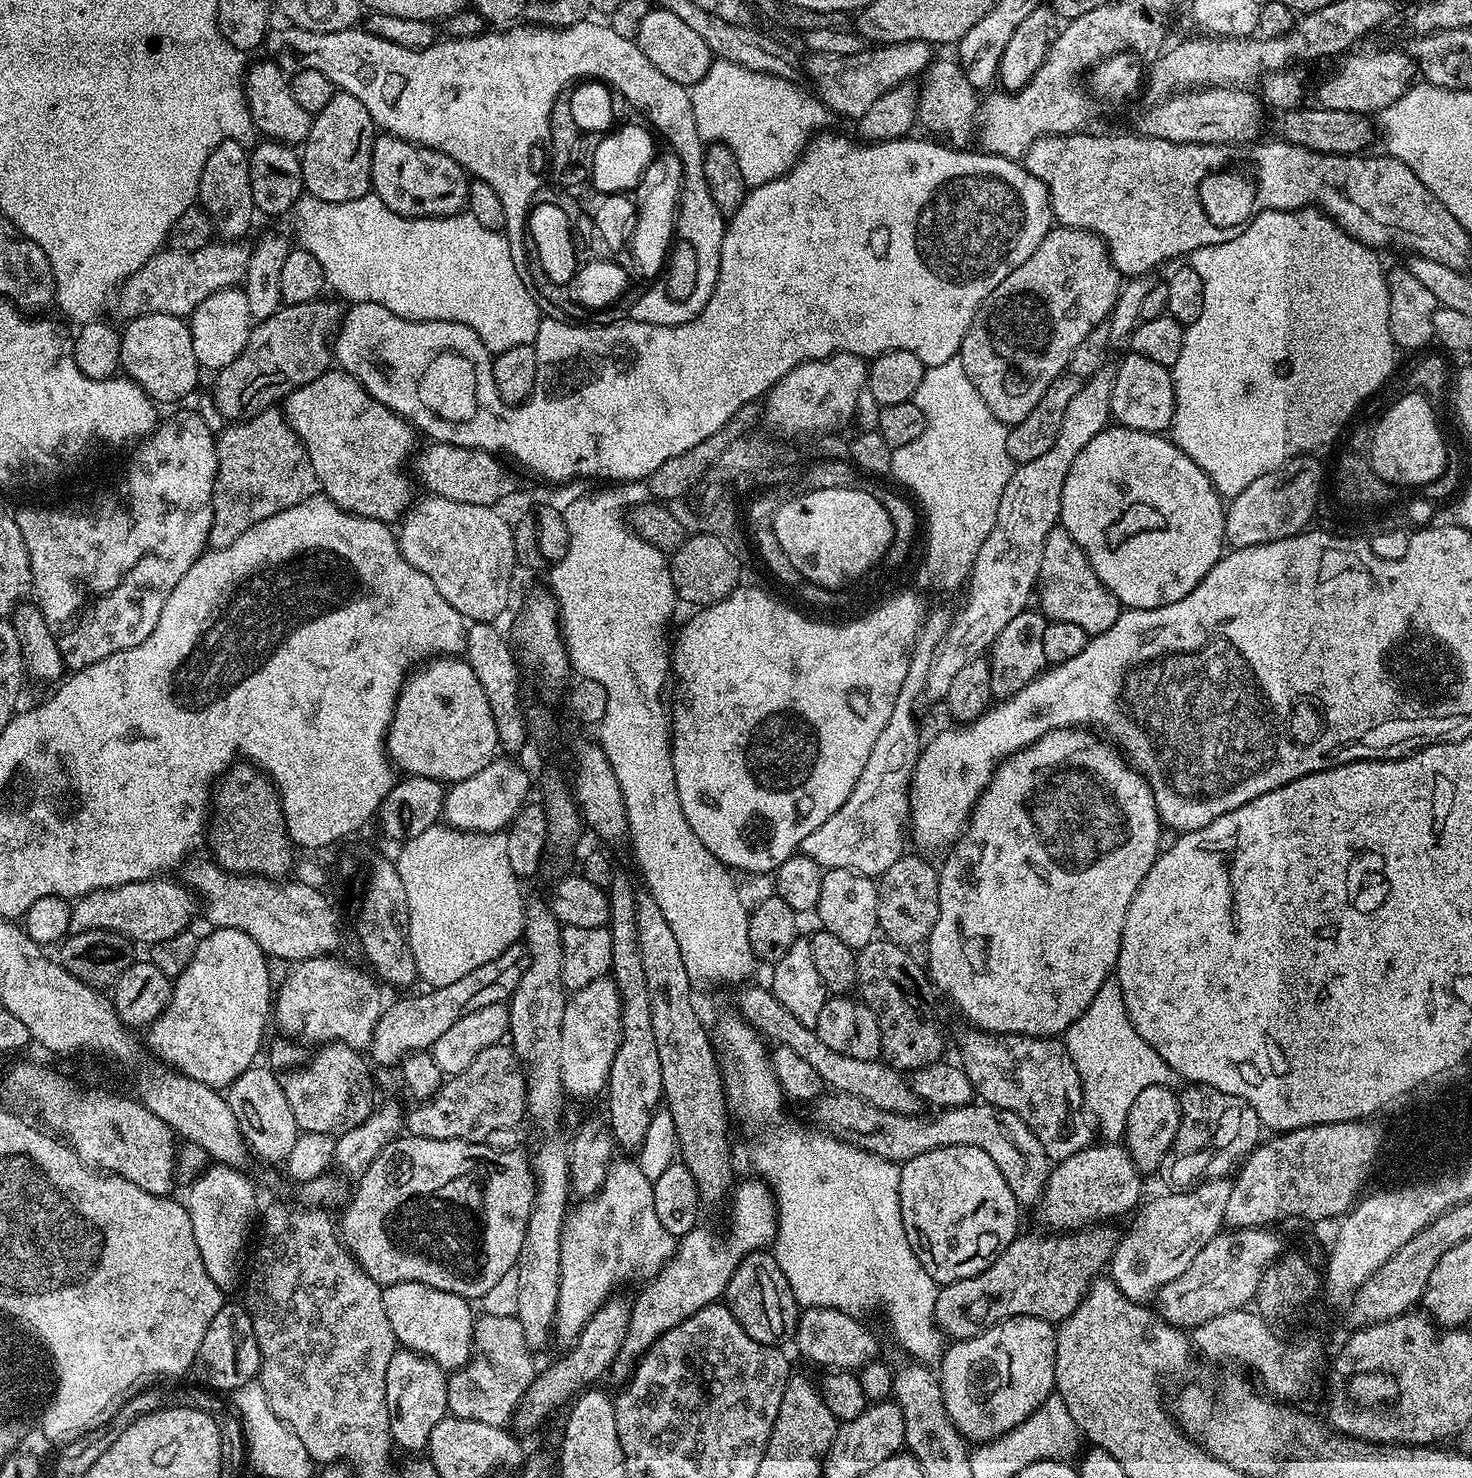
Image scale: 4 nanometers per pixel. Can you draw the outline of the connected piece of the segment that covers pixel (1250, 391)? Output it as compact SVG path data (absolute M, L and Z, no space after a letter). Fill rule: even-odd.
M1315 206L1296 208L1293 212L1263 212L1244 227L1238 238L1211 244L1191 253L1192 268L1198 270L1198 278L1202 278L1202 314L1198 314L1194 323L1187 325L1182 354L1178 354L1178 362L1170 370L1176 395L1176 413L1172 419L1170 439L1208 475L1221 497L1233 498L1242 494L1259 475L1282 467L1295 456L1319 453L1323 444L1330 443L1343 430L1344 423L1355 414L1356 407L1363 400L1370 399L1391 378L1392 371L1396 368L1398 346L1390 334L1386 268L1380 265L1376 256L1379 255L1367 244L1355 240L1327 212L1322 212Z

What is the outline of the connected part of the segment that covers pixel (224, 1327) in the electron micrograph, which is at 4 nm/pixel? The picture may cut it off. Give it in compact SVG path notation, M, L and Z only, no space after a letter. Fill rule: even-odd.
M225 1303L224 1308L214 1314L214 1322L210 1322L210 1330L206 1330L206 1338L202 1338L202 1346L198 1346L196 1361L190 1369L191 1375L196 1375L197 1385L220 1394L230 1394L238 1386L253 1383L260 1371L260 1351L254 1338L254 1326L247 1308L236 1304Z

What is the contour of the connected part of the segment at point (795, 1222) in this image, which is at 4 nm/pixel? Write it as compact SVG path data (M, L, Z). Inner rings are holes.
M772 1128L769 1132L764 1132L752 1144L752 1149L748 1152L748 1160L752 1163L752 1168L757 1177L763 1178L769 1189L774 1193L776 1202L776 1237L774 1239L774 1255L782 1274L786 1274L786 1282L790 1282L790 1290L794 1294L797 1305L801 1309L807 1308L833 1308L843 1309L844 1299L848 1296L848 1268L856 1268L852 1272L852 1296L856 1300L865 1300L872 1308L884 1308L888 1315L888 1324L892 1327L892 1332L896 1335L896 1340L909 1352L909 1357L917 1361L935 1361L942 1352L941 1333L934 1323L934 1313L936 1310L936 1293L938 1285L926 1270L918 1262L914 1250L910 1250L910 1242L906 1242L906 1234L902 1230L902 1214L900 1213L900 1199L898 1198L898 1182L900 1181L900 1165L892 1161L874 1155L873 1152L866 1151L865 1148L857 1148L855 1144L849 1144L835 1136L828 1135L823 1130L807 1132L804 1128Z

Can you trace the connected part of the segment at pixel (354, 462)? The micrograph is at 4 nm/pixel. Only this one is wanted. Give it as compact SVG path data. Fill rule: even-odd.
M343 370L317 374L306 386L284 397L282 411L308 452L310 466L314 466L316 482L323 495L331 498L344 512L353 512L362 518L396 522L403 517L413 503L412 484L404 473L404 463L408 455L409 460L413 455L412 447L418 437L417 429L403 416L375 400L350 373Z

